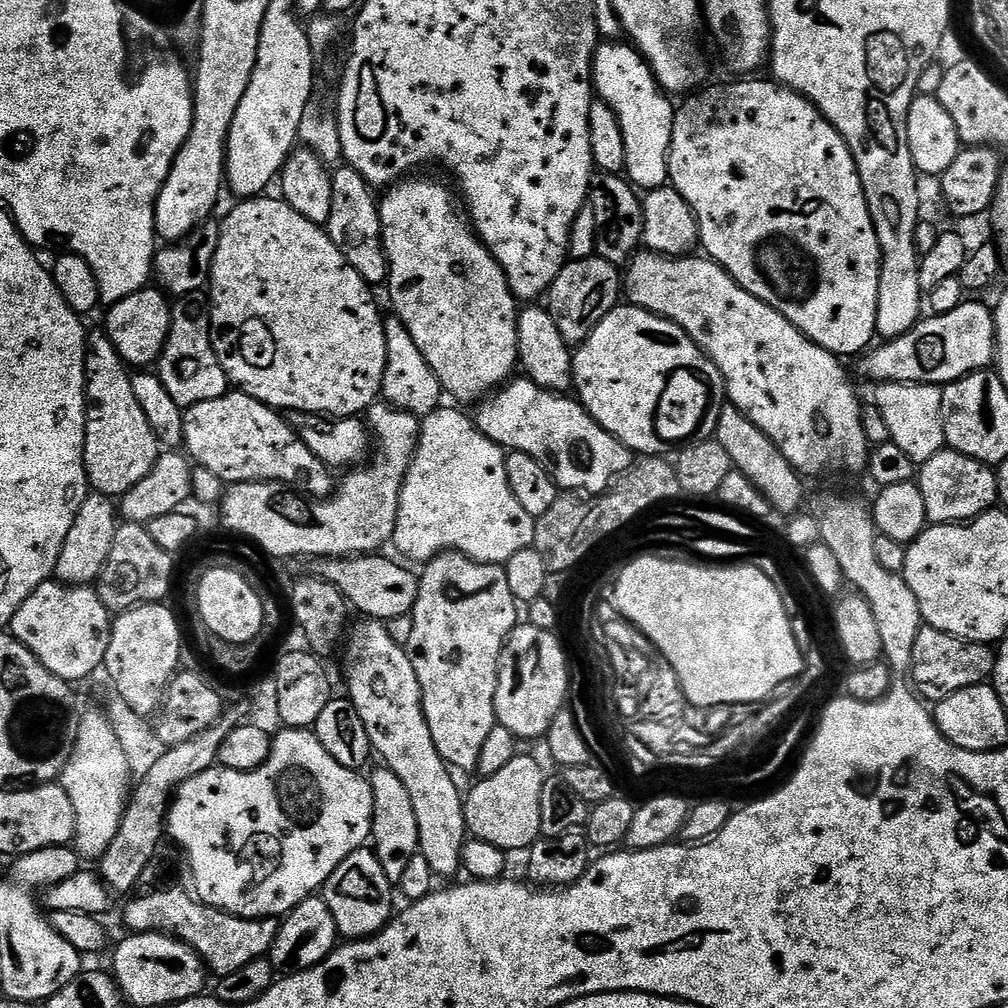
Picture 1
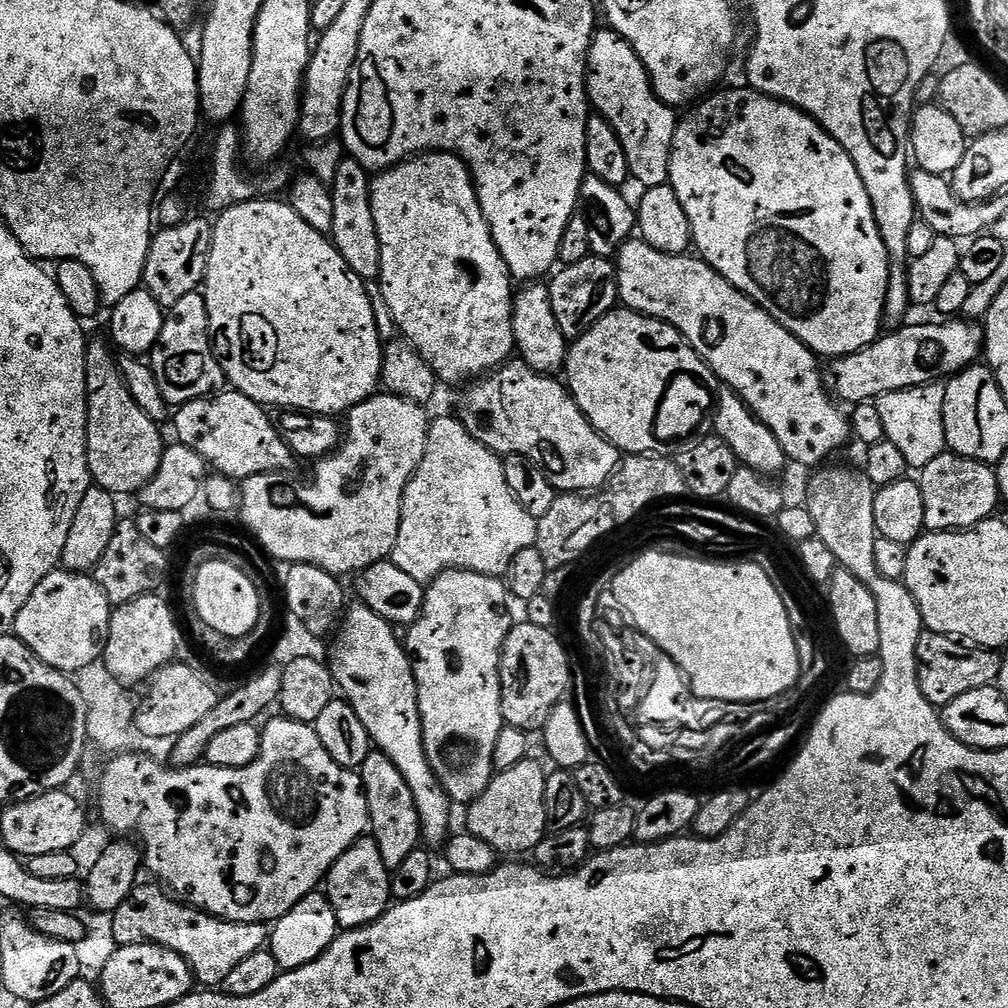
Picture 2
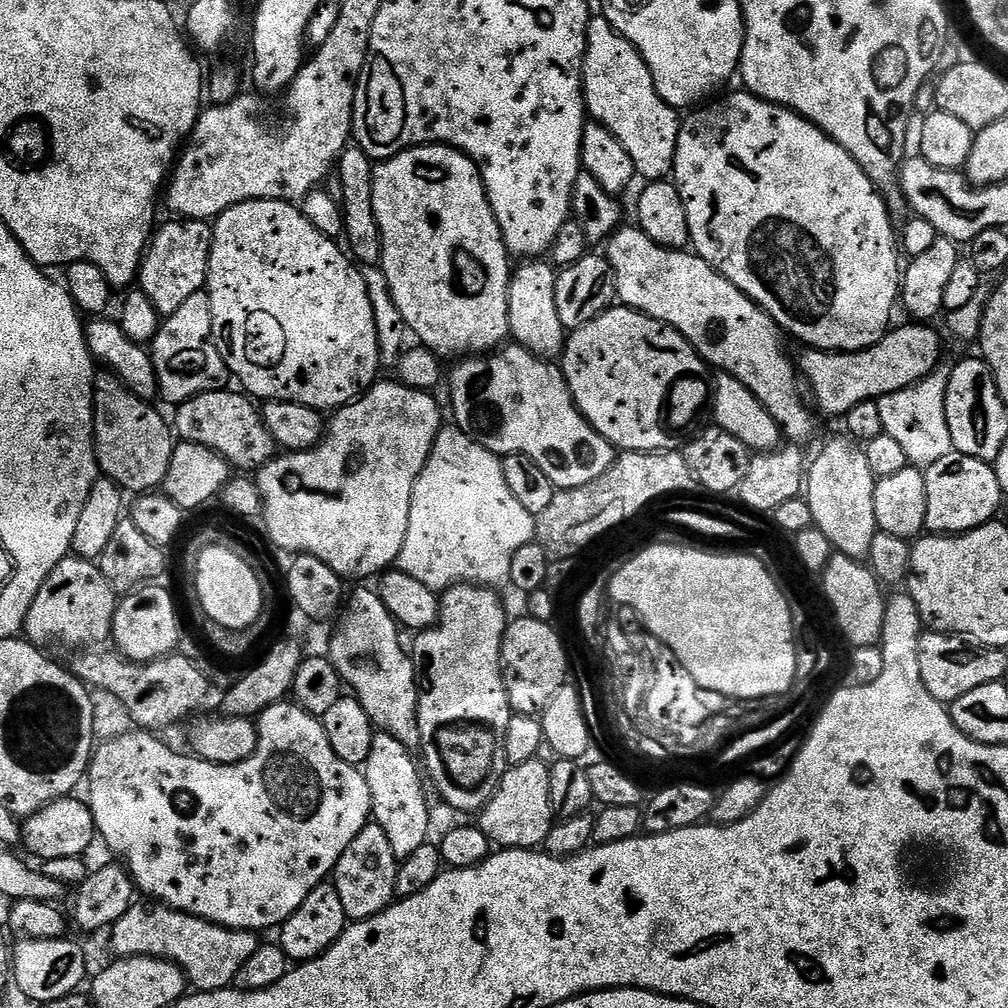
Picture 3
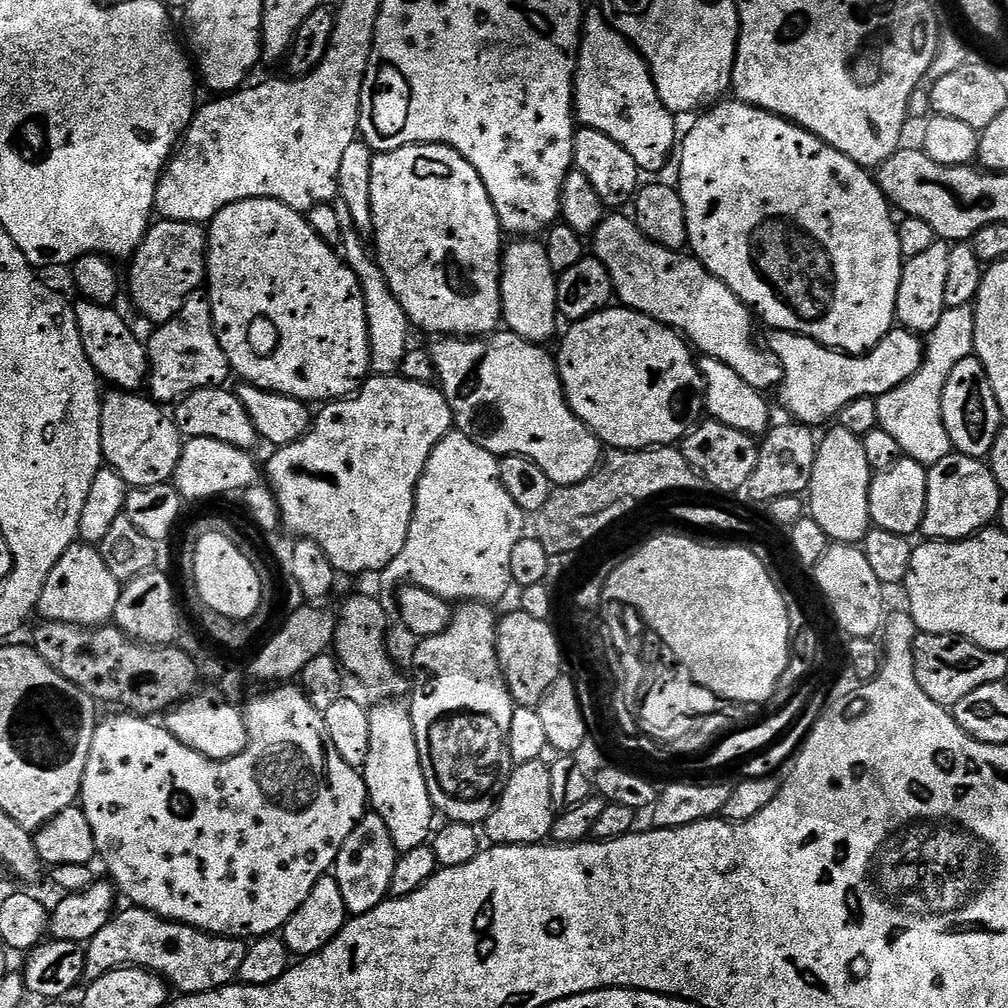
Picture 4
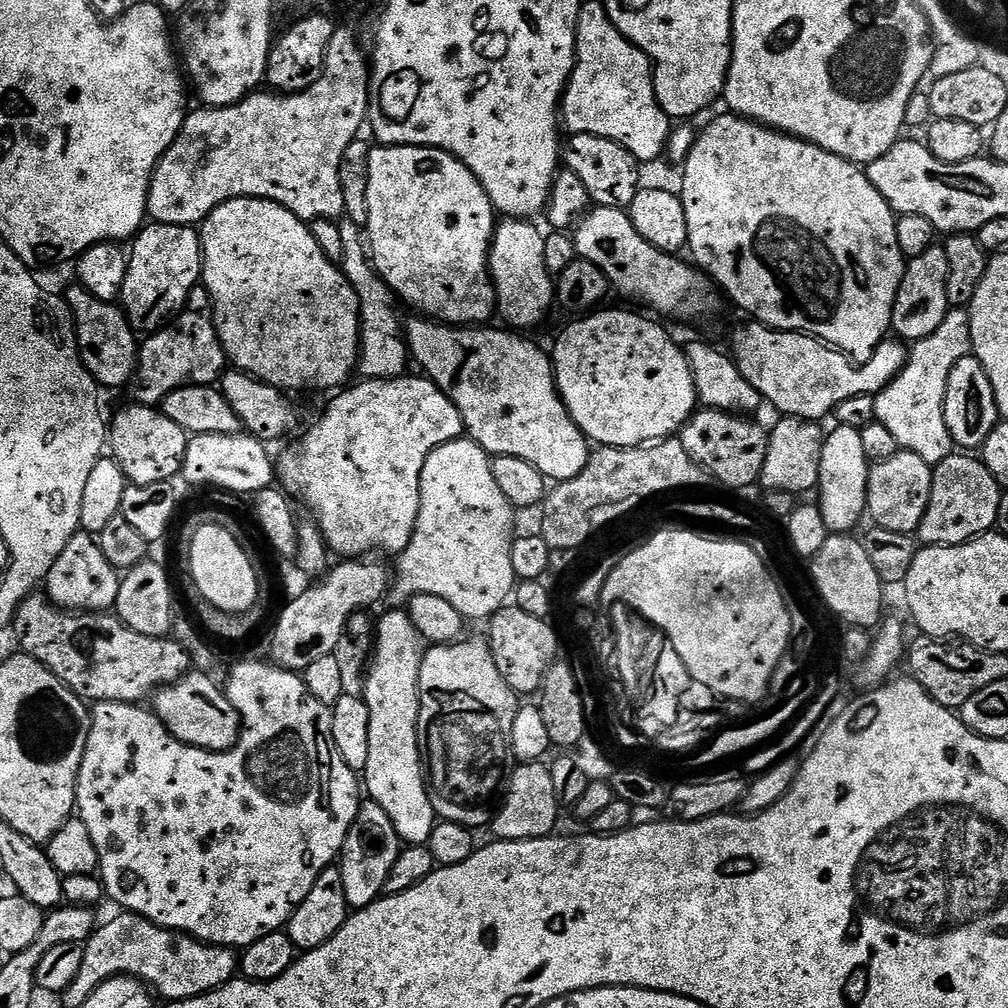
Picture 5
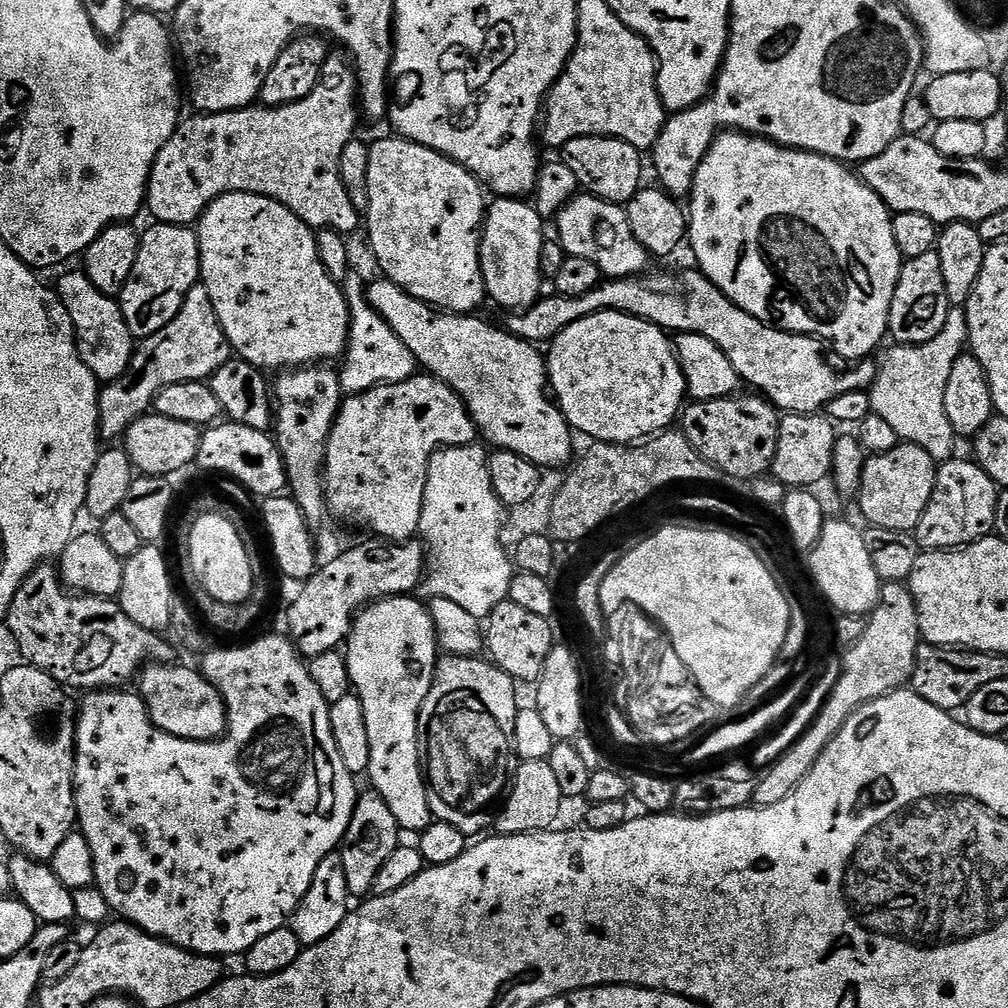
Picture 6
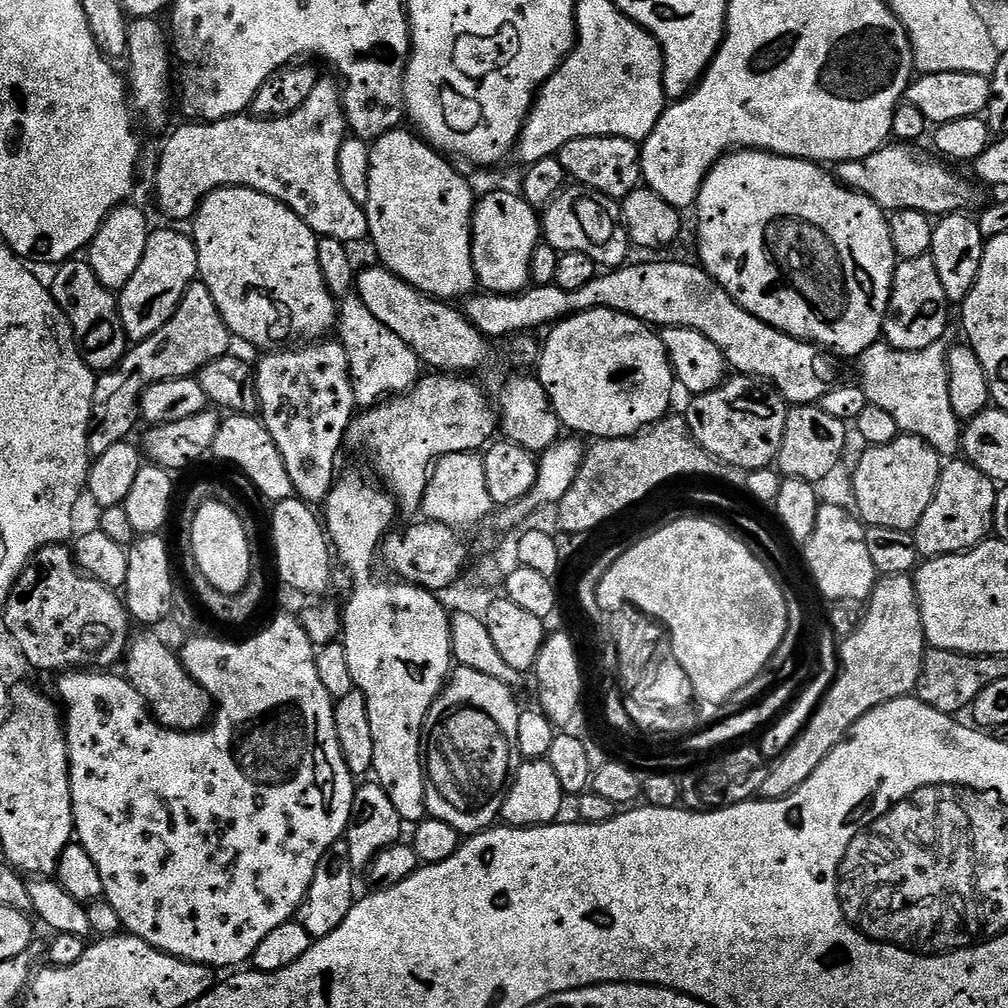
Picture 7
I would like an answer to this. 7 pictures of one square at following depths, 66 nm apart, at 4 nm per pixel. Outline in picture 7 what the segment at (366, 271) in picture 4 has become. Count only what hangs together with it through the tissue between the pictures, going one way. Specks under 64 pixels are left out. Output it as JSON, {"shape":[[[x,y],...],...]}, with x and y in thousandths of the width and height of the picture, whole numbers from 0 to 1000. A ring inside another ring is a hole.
{"shape":[[[350,290],[338,297],[335,333],[347,357],[349,386],[356,404],[366,405],[379,396],[405,388],[419,371],[419,362],[414,352],[395,331],[367,311],[356,291]]]}

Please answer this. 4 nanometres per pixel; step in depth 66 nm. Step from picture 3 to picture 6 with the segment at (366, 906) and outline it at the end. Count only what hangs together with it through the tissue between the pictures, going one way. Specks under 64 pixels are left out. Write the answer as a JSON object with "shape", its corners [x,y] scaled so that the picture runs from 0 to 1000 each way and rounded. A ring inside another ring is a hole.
{"shape":[[[372,784],[364,785],[358,785],[353,791],[353,803],[341,828],[344,836],[340,838],[339,844],[336,846],[339,851],[339,859],[343,859],[343,877],[346,890],[349,891],[361,891],[368,886],[371,871],[375,871],[375,863],[379,863],[383,851],[387,851],[387,847],[391,847],[391,843],[396,841],[399,836],[399,823],[391,812],[391,808],[387,806],[387,800],[383,800],[383,796],[379,796],[379,792]]]}

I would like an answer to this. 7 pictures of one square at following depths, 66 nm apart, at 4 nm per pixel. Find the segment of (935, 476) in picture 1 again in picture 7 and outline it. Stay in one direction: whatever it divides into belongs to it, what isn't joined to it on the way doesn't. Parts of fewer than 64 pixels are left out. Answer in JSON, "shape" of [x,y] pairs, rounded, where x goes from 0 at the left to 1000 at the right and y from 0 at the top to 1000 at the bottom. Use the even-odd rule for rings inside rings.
{"shape":[[[944,454],[934,463],[931,482],[915,518],[907,525],[909,541],[914,553],[945,552],[947,548],[959,548],[981,535],[988,514],[988,490],[990,481],[974,466],[955,454]]]}

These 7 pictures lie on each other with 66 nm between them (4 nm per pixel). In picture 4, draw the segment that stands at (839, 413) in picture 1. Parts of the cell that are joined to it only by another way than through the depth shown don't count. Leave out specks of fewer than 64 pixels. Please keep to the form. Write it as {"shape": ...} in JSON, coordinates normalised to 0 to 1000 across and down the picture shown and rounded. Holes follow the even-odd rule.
{"shape":[[[619,212],[600,213],[593,228],[585,235],[586,249],[587,246],[591,249],[588,250],[590,257],[595,258],[605,272],[610,297],[620,306],[627,306],[630,310],[649,315],[654,321],[671,326],[691,350],[720,359],[720,363],[724,363],[724,367],[729,367],[735,375],[740,375],[744,383],[755,387],[769,386],[776,372],[774,361],[765,349],[750,342],[746,334],[748,313],[742,303],[737,302],[712,275],[699,268],[689,254],[649,241],[641,236],[641,232],[637,232],[626,213],[615,213]]]}

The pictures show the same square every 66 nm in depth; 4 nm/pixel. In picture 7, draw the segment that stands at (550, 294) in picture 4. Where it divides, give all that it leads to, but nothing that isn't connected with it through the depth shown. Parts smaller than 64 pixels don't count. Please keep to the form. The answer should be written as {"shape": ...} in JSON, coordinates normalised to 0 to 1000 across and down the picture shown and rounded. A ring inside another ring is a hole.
{"shape":[[[488,190],[485,194],[475,195],[474,201],[471,203],[468,212],[468,259],[470,260],[470,268],[472,269],[472,276],[475,285],[479,287],[481,291],[490,294],[510,294],[513,290],[520,289],[521,286],[528,282],[528,257],[530,256],[530,250],[532,245],[538,241],[538,218],[532,209],[527,206],[521,200],[519,193],[513,192],[512,194],[508,190]]]}

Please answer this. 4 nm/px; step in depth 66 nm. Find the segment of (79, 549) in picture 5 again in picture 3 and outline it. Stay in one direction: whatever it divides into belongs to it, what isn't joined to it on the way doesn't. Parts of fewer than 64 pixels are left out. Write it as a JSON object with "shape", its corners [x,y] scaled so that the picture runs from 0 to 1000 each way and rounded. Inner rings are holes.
{"shape":[[[68,550],[50,565],[50,573],[42,577],[42,585],[38,585],[38,593],[34,593],[24,614],[24,627],[37,641],[53,635],[70,645],[87,645],[102,640],[99,638],[110,632],[116,598],[117,588],[105,577],[98,559]]]}

